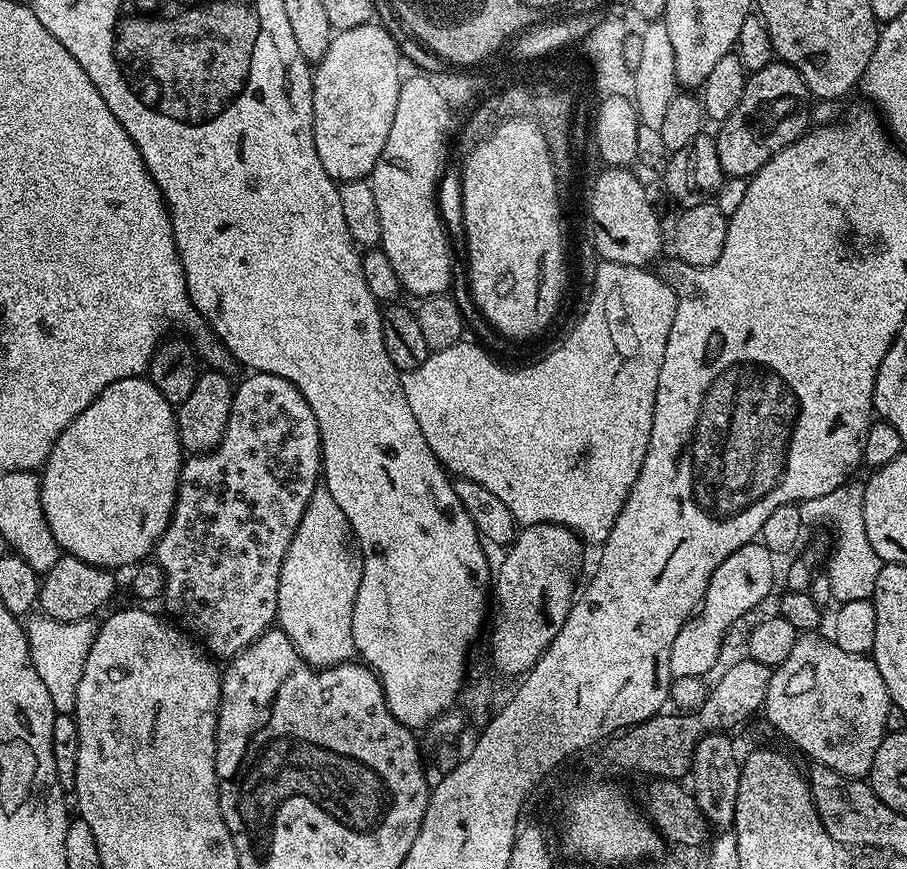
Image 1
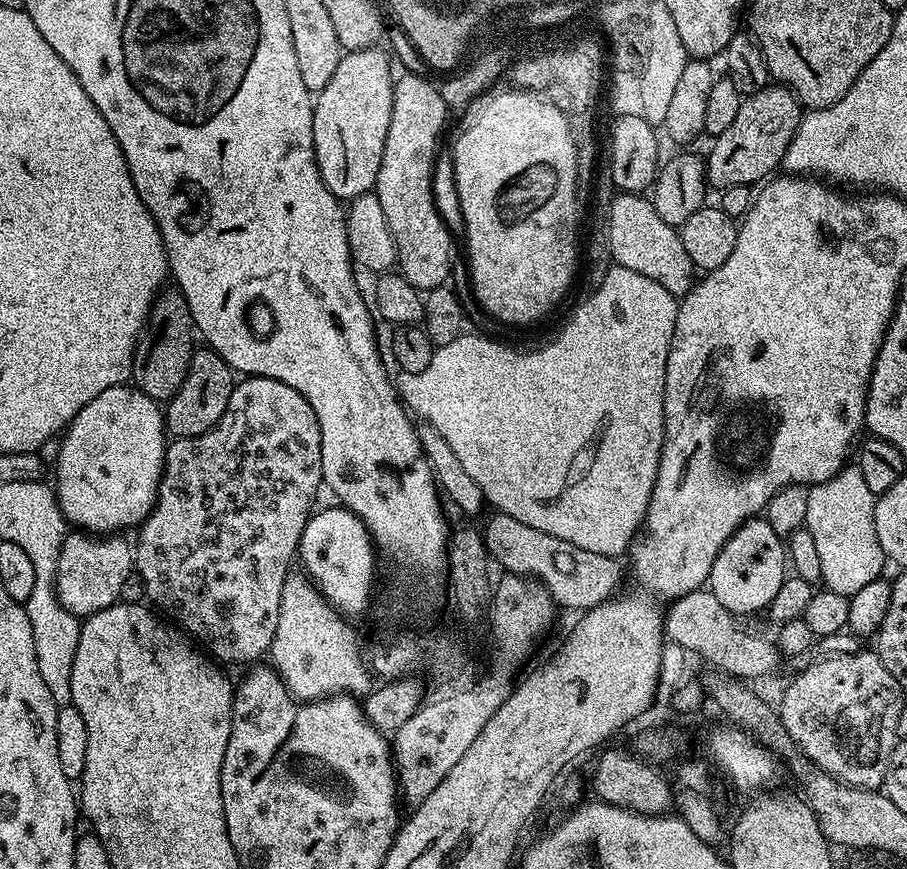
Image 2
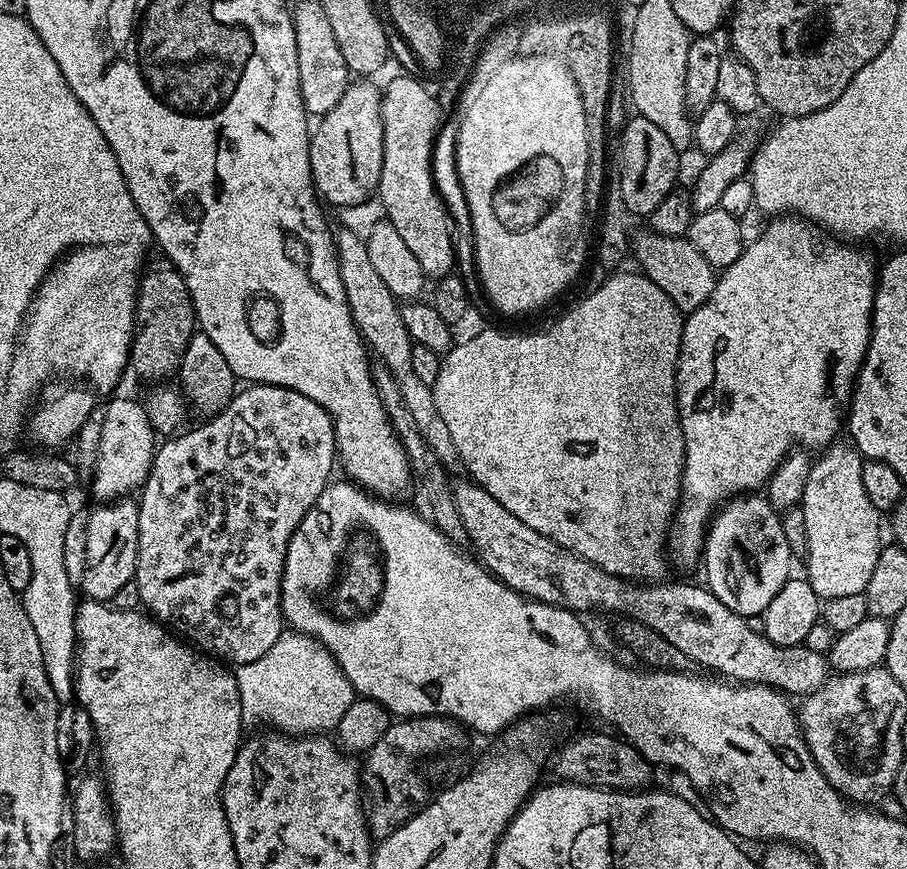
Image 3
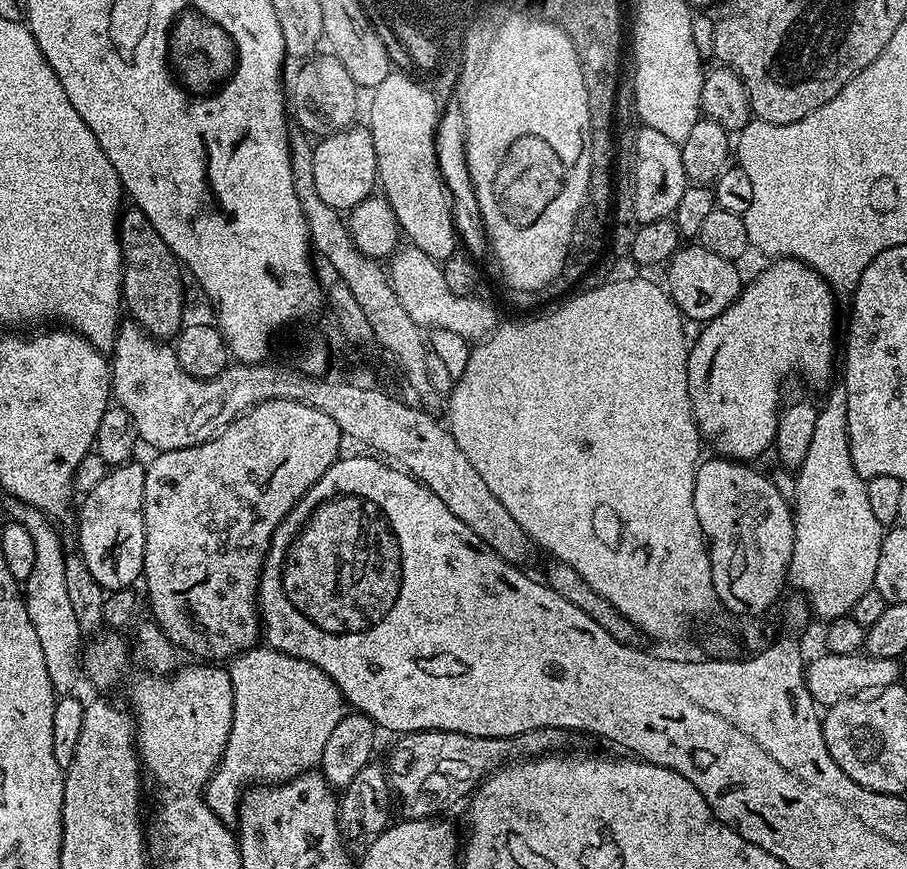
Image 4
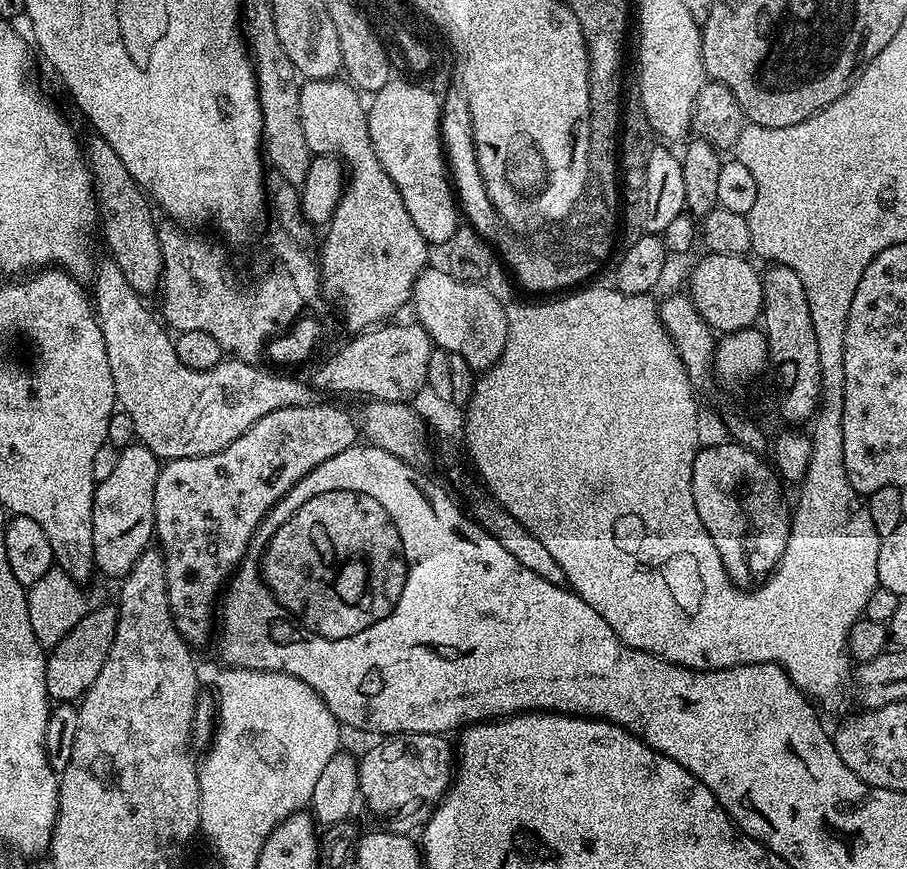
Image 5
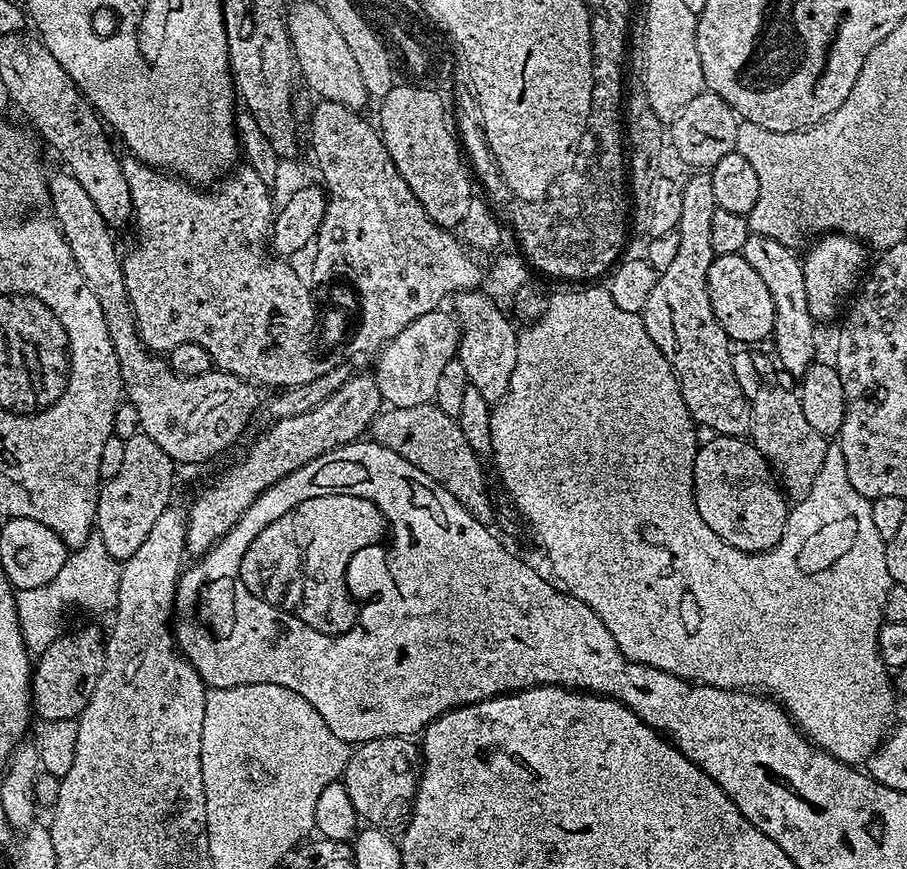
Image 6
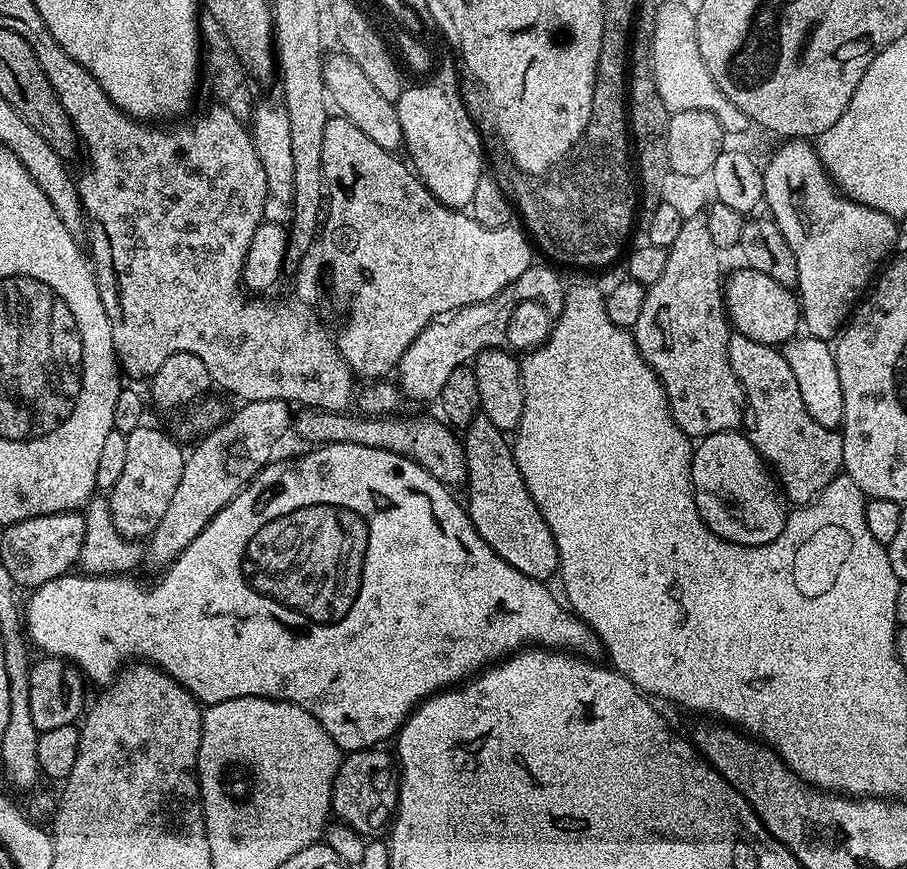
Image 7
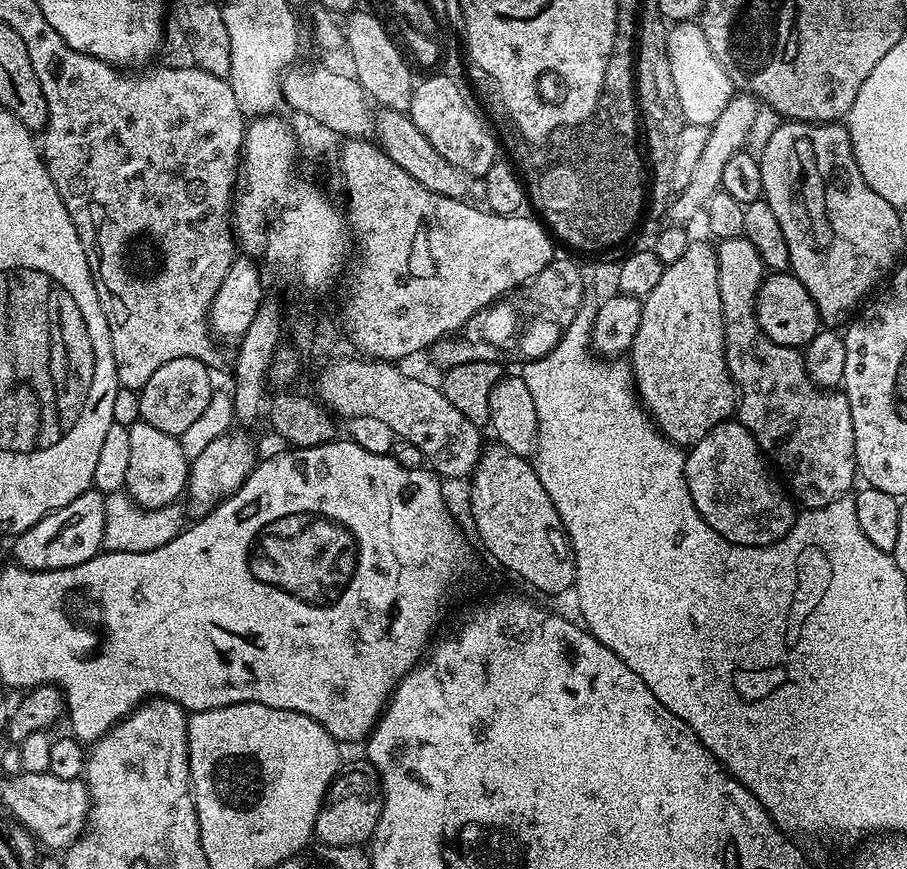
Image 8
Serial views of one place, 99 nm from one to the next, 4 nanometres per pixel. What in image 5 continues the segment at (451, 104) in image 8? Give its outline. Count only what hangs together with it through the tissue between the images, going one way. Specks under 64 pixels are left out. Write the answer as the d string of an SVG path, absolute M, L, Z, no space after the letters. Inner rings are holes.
M393 78L375 92L371 100L367 109L368 133L378 162L382 162L394 186L398 186L398 194L402 194L402 202L406 202L406 210L410 218L414 218L418 234L422 234L429 245L447 246L461 227L462 216L448 175L444 145L440 142L441 97L420 84Z

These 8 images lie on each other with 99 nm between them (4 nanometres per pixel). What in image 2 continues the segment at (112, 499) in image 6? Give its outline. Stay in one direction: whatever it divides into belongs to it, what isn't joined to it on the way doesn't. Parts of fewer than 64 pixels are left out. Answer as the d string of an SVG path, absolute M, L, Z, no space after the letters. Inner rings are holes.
M83 530L69 531L62 542L62 554L58 554L58 570L56 571L56 596L60 604L70 614L87 618L95 612L106 610L111 604L120 600L122 582L130 578L134 570L134 548L131 543L124 541L120 534L89 534Z

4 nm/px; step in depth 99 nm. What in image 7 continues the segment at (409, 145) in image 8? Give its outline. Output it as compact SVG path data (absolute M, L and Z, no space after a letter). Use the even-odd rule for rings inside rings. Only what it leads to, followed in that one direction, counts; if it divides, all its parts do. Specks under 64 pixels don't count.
M343 54L329 55L324 62L324 89L328 91L329 101L334 105L335 111L354 122L354 126L358 126L358 130L362 130L366 138L378 142L382 150L395 153L403 145L404 135L402 126L398 126L395 103L378 94L378 90L371 84L370 78L366 78L358 62Z

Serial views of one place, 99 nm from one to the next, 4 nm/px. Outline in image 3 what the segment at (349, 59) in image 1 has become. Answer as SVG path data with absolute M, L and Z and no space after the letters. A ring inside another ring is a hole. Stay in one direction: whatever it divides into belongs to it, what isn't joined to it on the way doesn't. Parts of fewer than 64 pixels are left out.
M372 82L349 83L338 106L324 115L317 123L320 125L317 128L315 125L311 133L308 149L312 181L316 184L317 193L329 205L332 203L340 208L352 208L367 196L377 195L384 157L381 99L381 89L376 89Z

